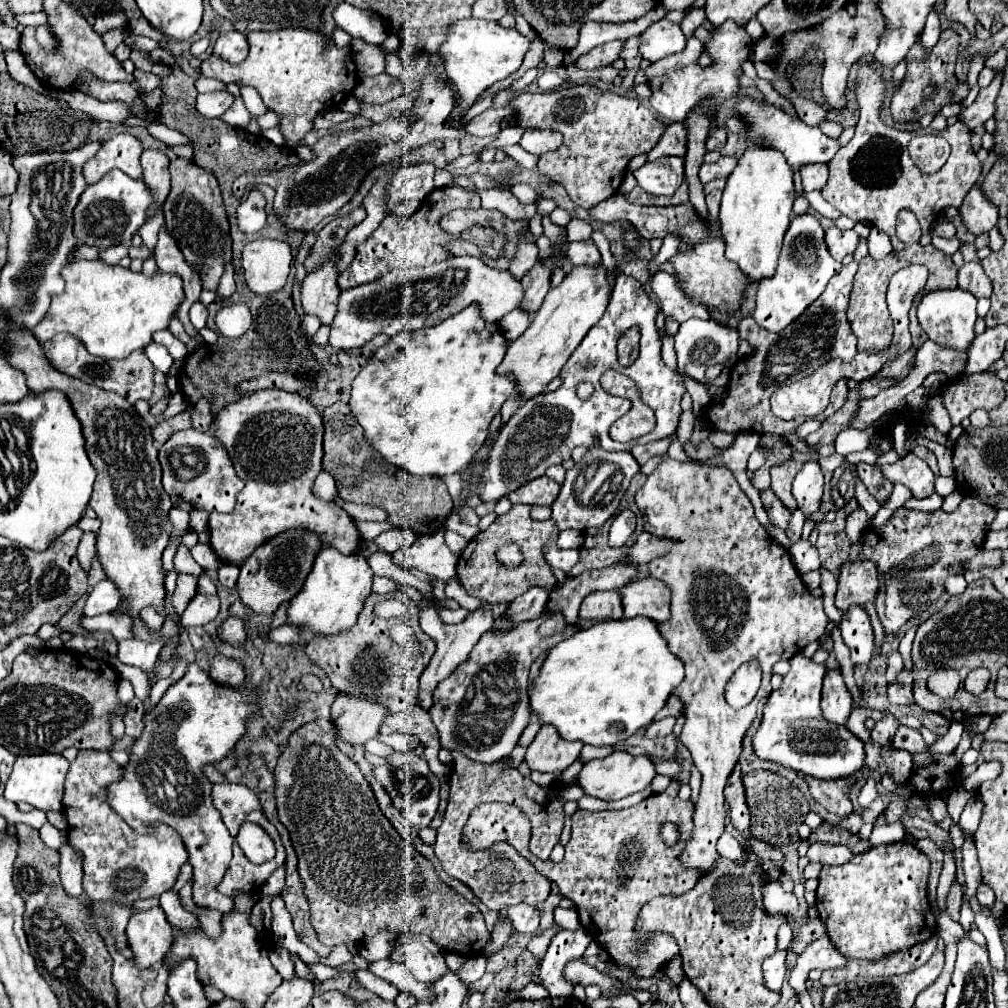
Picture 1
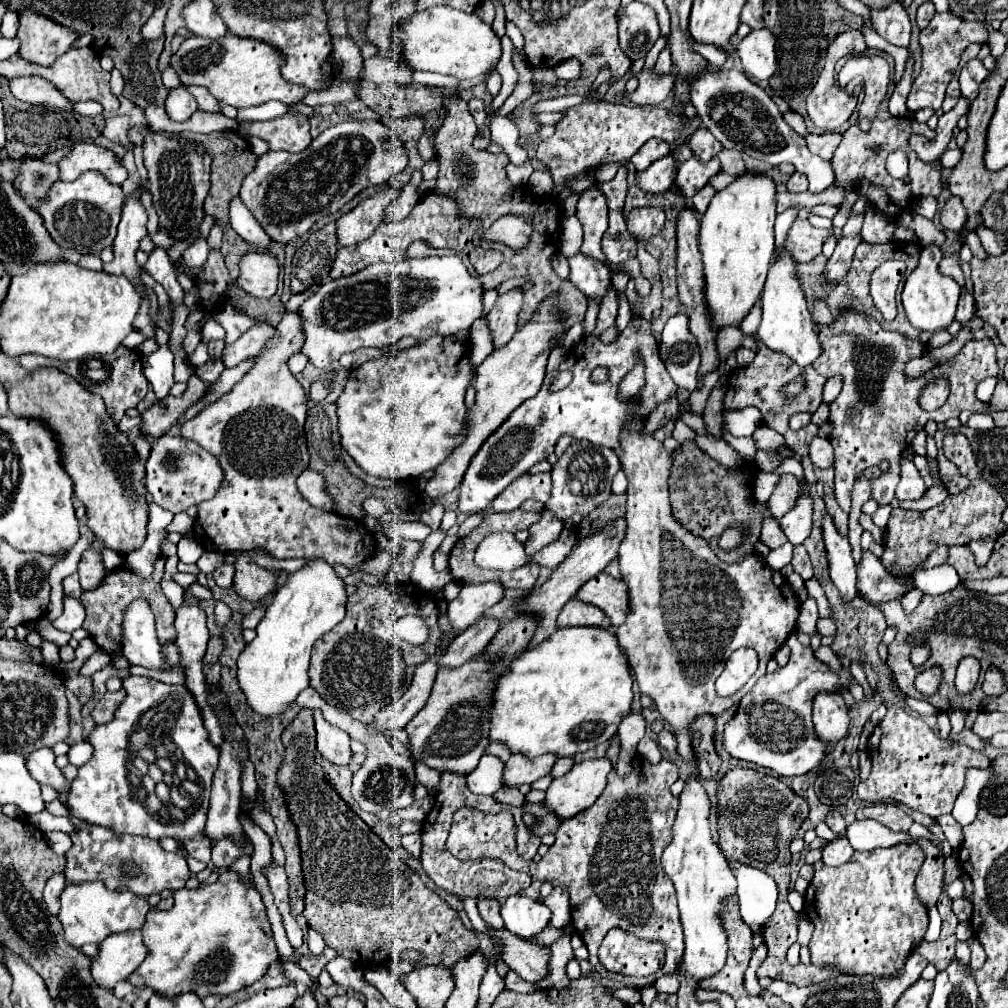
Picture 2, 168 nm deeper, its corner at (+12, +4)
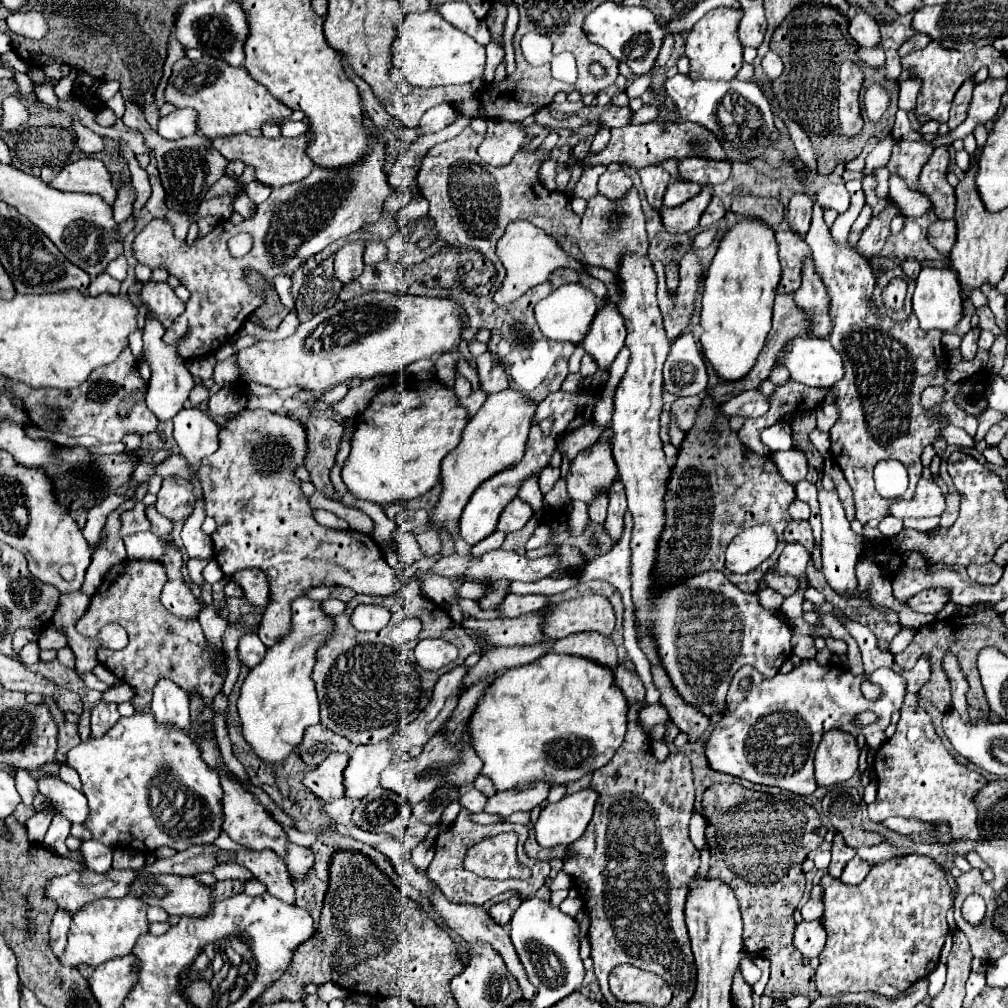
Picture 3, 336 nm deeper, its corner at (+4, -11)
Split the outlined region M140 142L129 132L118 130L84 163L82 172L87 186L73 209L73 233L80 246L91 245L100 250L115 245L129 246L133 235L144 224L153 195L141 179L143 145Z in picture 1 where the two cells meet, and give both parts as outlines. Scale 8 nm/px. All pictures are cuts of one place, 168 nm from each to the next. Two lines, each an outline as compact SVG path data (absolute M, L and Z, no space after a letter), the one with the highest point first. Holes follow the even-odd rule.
M118 130L109 140L101 143L98 153L96 153L91 159L88 159L83 166L82 172L87 185L97 183L102 177L104 177L104 175L106 175L106 173L108 173L108 171L111 171L111 169L120 169L124 171L128 177L134 180L143 177L143 169L141 166L143 145L140 142L141 141L139 141L138 138L136 139L136 137L130 135L129 132Z
M111 169L100 181L86 186L73 209L73 233L77 244L91 245L100 250L115 245L129 246L133 235L144 224L152 201L151 189L143 179L134 180L120 169Z

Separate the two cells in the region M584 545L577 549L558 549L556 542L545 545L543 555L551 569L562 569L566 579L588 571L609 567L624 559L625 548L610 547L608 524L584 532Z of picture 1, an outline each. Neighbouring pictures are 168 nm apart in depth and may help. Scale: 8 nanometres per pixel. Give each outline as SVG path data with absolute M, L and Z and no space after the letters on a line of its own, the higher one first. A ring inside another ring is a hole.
M608 524L600 528L590 528L584 532L584 545L580 547L579 559L570 571L565 572L566 579L577 577L588 571L609 567L624 559L625 548L610 547L608 542Z
M556 542L545 545L543 555L551 569L562 569L564 572L570 571L579 559L577 549L558 549Z

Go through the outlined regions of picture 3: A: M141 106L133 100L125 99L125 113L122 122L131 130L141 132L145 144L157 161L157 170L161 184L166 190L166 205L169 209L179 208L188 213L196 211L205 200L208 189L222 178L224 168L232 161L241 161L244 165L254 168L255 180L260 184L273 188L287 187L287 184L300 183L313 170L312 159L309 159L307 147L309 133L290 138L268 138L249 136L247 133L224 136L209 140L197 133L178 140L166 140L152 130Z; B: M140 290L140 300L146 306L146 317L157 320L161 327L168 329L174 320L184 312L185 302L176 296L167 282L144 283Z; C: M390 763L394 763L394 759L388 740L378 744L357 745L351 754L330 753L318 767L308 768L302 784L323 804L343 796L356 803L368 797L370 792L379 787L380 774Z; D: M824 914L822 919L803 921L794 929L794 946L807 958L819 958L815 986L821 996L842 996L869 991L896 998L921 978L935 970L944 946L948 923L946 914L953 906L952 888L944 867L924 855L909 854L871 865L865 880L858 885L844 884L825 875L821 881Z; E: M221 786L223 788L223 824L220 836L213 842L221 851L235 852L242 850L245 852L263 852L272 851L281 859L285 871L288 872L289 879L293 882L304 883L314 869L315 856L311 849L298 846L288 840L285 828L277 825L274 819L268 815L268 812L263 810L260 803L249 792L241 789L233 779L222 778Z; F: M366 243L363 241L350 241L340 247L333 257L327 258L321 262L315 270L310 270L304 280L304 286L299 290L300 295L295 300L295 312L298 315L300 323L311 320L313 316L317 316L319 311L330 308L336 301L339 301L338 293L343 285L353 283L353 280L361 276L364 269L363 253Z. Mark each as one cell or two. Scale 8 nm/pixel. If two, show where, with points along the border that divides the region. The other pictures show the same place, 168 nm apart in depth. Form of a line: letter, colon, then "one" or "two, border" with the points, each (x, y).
A: two, border (212, 141), (211, 143), (229, 162)
B: one
C: two, border (349, 753), (347, 765), (343, 769), (342, 774), (344, 795)
D: two, border (821, 919), (826, 932), (826, 941), (817, 956)
E: two, border (222, 831), (236, 843), (249, 850)
F: two, border (333, 257), (332, 274), (342, 285)

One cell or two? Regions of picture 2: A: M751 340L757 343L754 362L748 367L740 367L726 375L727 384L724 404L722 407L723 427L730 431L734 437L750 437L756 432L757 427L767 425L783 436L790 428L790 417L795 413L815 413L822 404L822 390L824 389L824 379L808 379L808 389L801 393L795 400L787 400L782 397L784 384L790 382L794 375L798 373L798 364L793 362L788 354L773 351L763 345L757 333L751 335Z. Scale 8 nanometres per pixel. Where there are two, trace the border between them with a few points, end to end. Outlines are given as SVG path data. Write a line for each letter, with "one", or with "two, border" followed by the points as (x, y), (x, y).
A: two, border (725, 407), (756, 407), (760, 411), (763, 423)

